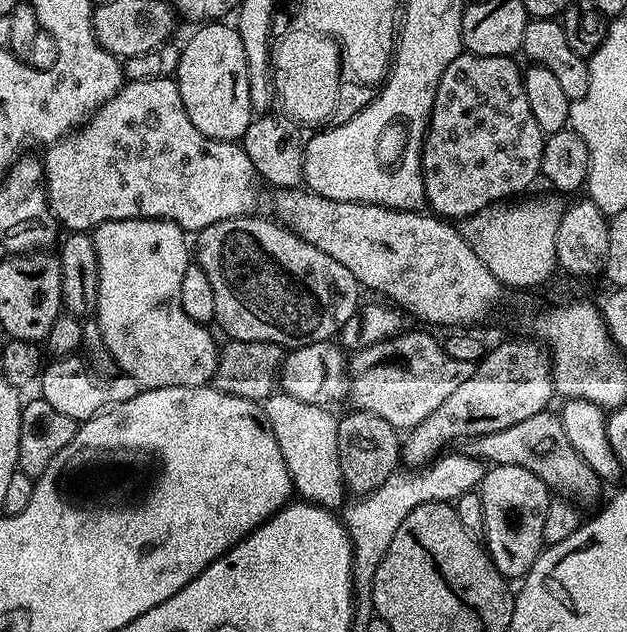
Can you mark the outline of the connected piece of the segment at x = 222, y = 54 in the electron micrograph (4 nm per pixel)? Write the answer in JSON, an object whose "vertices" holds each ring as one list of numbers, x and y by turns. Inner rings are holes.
{"vertices":[[204,23,188,42,183,42,180,62,174,74,190,123,215,141,239,142,251,123,252,81,246,47,235,24]]}

